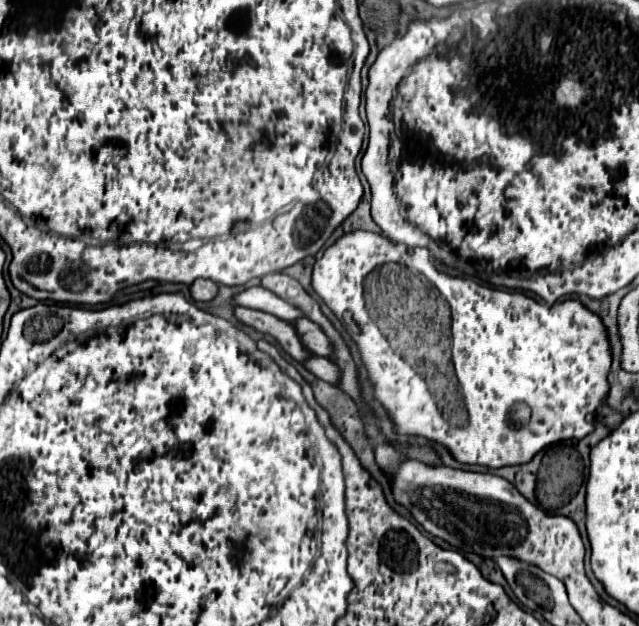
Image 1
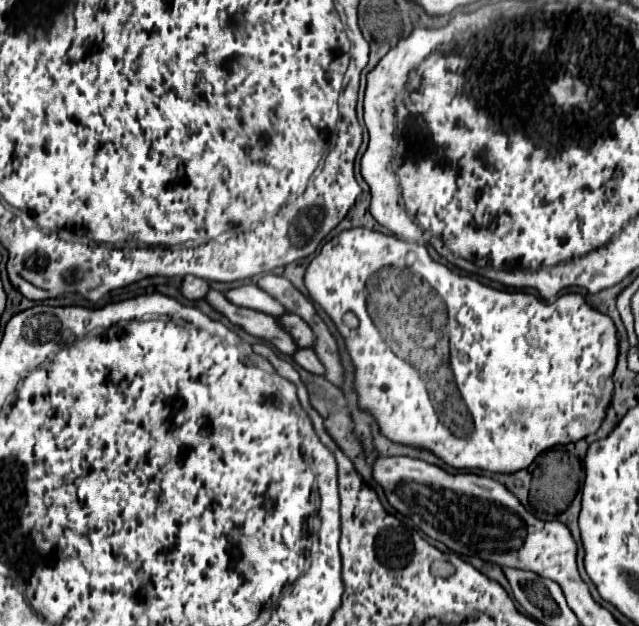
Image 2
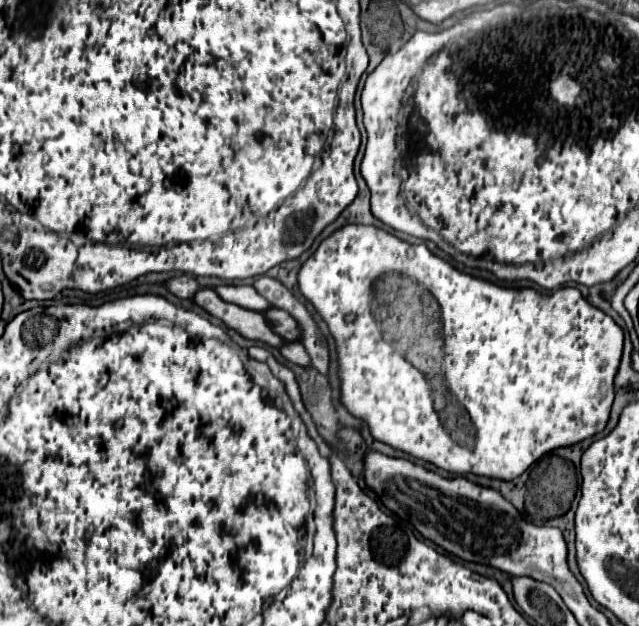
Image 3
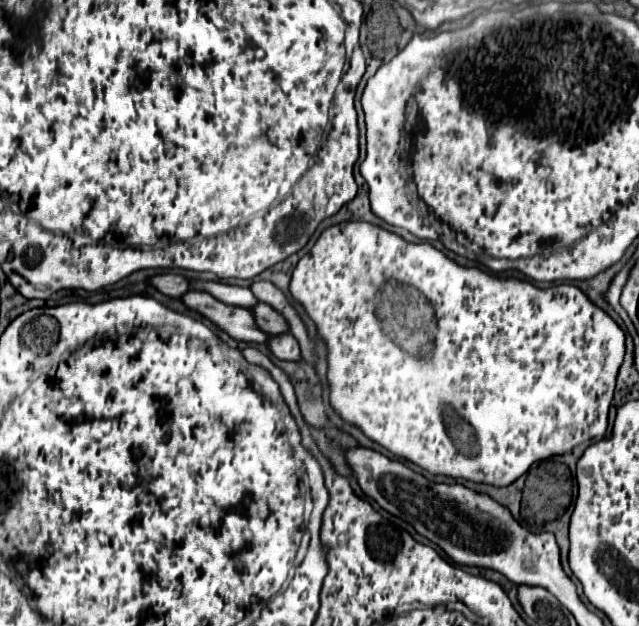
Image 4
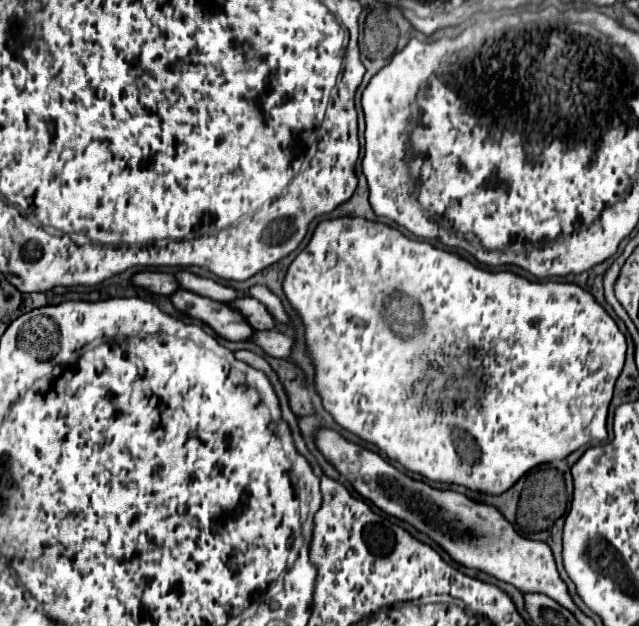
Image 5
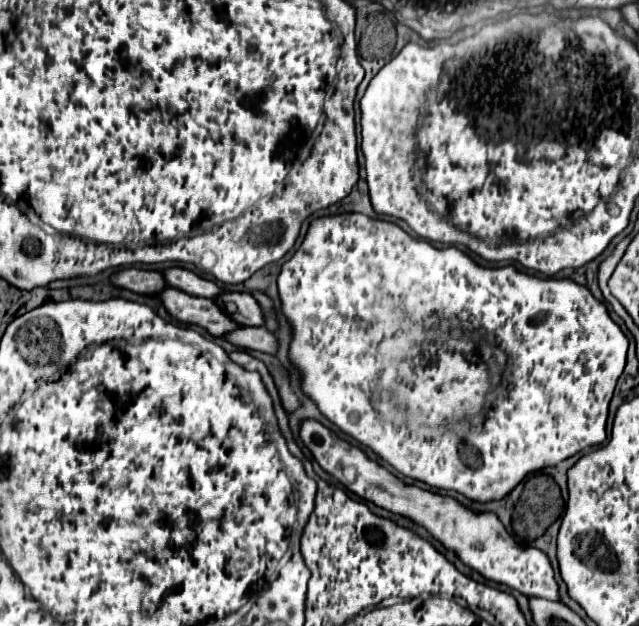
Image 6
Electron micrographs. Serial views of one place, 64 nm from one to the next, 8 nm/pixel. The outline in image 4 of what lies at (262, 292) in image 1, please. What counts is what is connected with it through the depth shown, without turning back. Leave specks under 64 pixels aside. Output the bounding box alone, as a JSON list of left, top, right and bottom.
[190,280,258,308]

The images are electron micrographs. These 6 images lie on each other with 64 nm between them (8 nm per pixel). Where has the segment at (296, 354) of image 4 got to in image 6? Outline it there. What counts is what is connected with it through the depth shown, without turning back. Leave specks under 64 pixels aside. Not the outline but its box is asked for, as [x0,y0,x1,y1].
[222,326,278,354]

